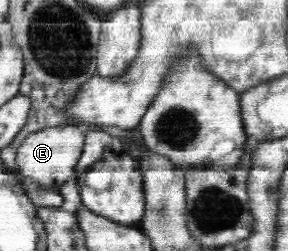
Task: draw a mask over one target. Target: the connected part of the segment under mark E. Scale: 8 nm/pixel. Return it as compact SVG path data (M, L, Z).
M58 125L30 133L19 145L16 171L19 177L30 177L45 189L60 191L62 184L76 176L75 169L82 154L86 129L78 125Z

